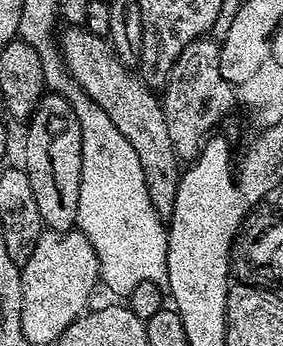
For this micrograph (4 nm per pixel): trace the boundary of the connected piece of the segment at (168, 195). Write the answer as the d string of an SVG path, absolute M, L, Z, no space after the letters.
M64 26L57 42L63 65L71 78L89 98L101 105L101 109L105 109L113 125L117 125L129 145L133 145L133 153L137 153L141 160L141 170L145 172L145 187L149 189L153 209L157 209L164 221L170 220L173 201L177 201L181 160L173 149L173 140L169 137L169 125L160 96L132 68L126 67L119 60L104 36L94 35L86 26Z

